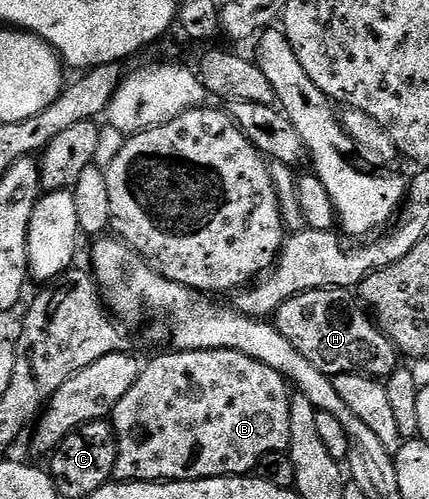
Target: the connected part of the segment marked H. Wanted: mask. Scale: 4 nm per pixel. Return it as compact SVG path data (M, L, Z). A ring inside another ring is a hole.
M314 289L285 299L273 314L273 324L317 371L334 379L342 373L389 378L401 365L395 344L379 330L370 312L346 289Z

